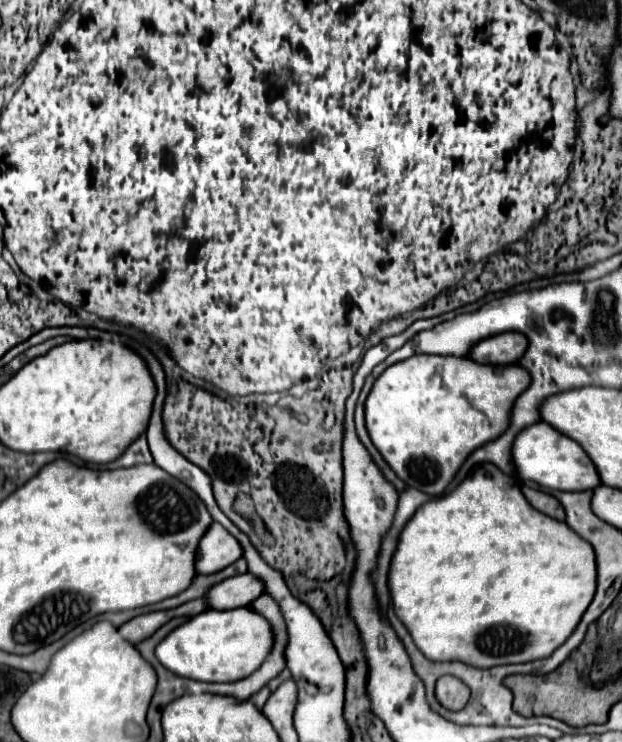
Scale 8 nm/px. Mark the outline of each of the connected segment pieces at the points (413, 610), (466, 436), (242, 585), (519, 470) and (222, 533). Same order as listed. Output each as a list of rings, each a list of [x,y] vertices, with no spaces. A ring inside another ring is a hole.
[[[483,464],[479,474],[465,478],[453,492],[423,504],[413,514],[413,518],[405,524],[397,542],[397,550],[391,558],[391,566],[389,566],[389,592],[393,598],[393,608],[395,608],[397,618],[411,632],[411,638],[415,640],[415,646],[423,652],[423,656],[435,662],[457,660],[463,664],[471,664],[475,668],[493,668],[501,664],[521,664],[521,662],[547,658],[555,648],[559,648],[571,636],[583,612],[587,610],[595,594],[595,578],[597,578],[595,554],[593,554],[591,544],[587,544],[581,536],[577,536],[565,522],[551,520],[549,516],[543,516],[541,512],[531,508],[531,504],[525,500],[521,492],[519,482],[513,476],[503,474],[493,464]]]
[[[417,354],[413,358],[407,358],[403,362],[397,362],[393,366],[389,366],[373,384],[369,396],[367,396],[367,402],[365,402],[365,424],[367,424],[367,432],[369,432],[369,438],[371,442],[375,444],[375,448],[381,452],[383,460],[391,466],[391,470],[411,488],[417,488],[429,496],[439,496],[443,494],[443,490],[447,488],[447,484],[453,480],[453,476],[457,474],[459,466],[465,462],[465,458],[477,450],[479,446],[495,440],[499,434],[503,434],[503,430],[507,430],[509,426],[509,412],[513,408],[513,402],[515,398],[529,386],[531,378],[529,378],[529,372],[525,372],[525,368],[521,368],[519,364],[511,364],[511,366],[481,366],[481,364],[475,364],[473,360],[465,358],[465,356],[431,356],[431,354]]]
[[[239,574],[213,584],[205,592],[203,600],[207,608],[231,610],[231,608],[249,606],[251,600],[255,600],[261,594],[263,594],[261,580],[257,580],[253,574]]]
[[[537,422],[523,428],[513,442],[511,456],[519,482],[535,482],[543,488],[565,490],[565,492],[593,490],[601,484],[597,470],[589,460],[589,456],[583,452],[583,448],[575,440],[561,436],[555,428],[551,428],[545,422]]]
[[[213,522],[203,538],[199,540],[197,558],[195,558],[195,570],[197,574],[213,574],[235,560],[239,560],[243,554],[239,542],[217,522]]]

